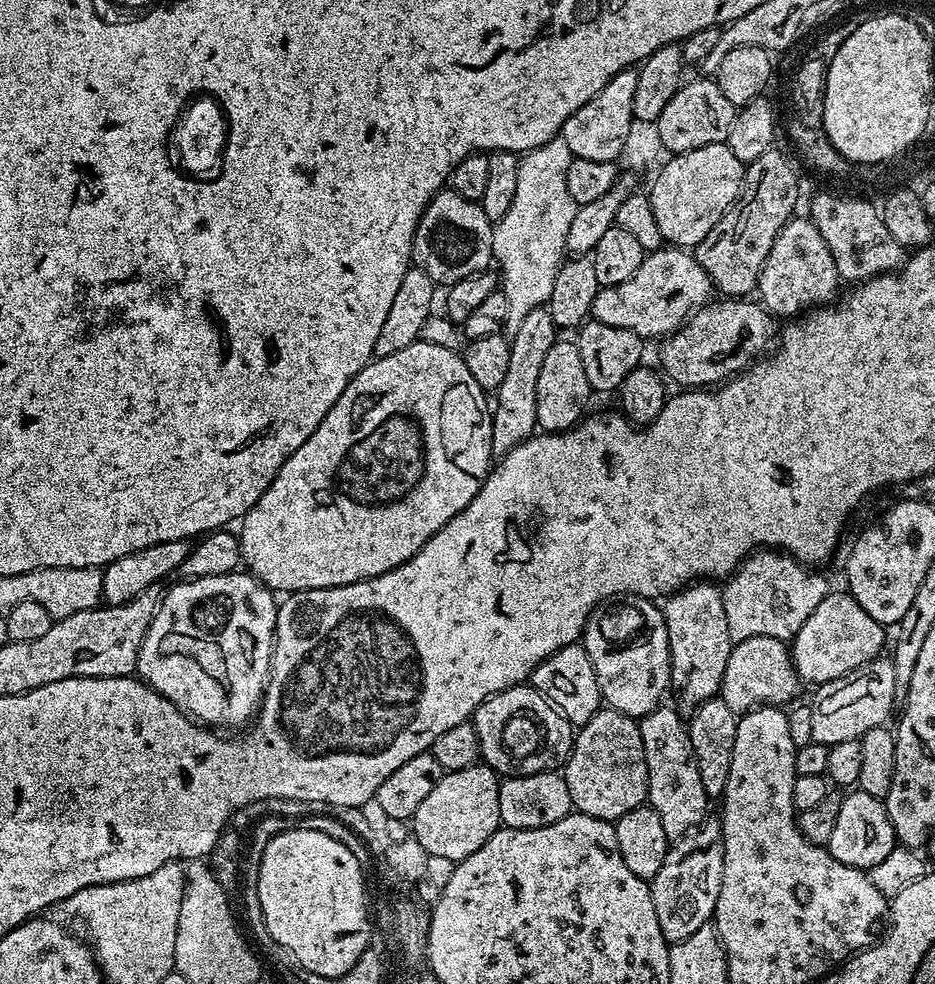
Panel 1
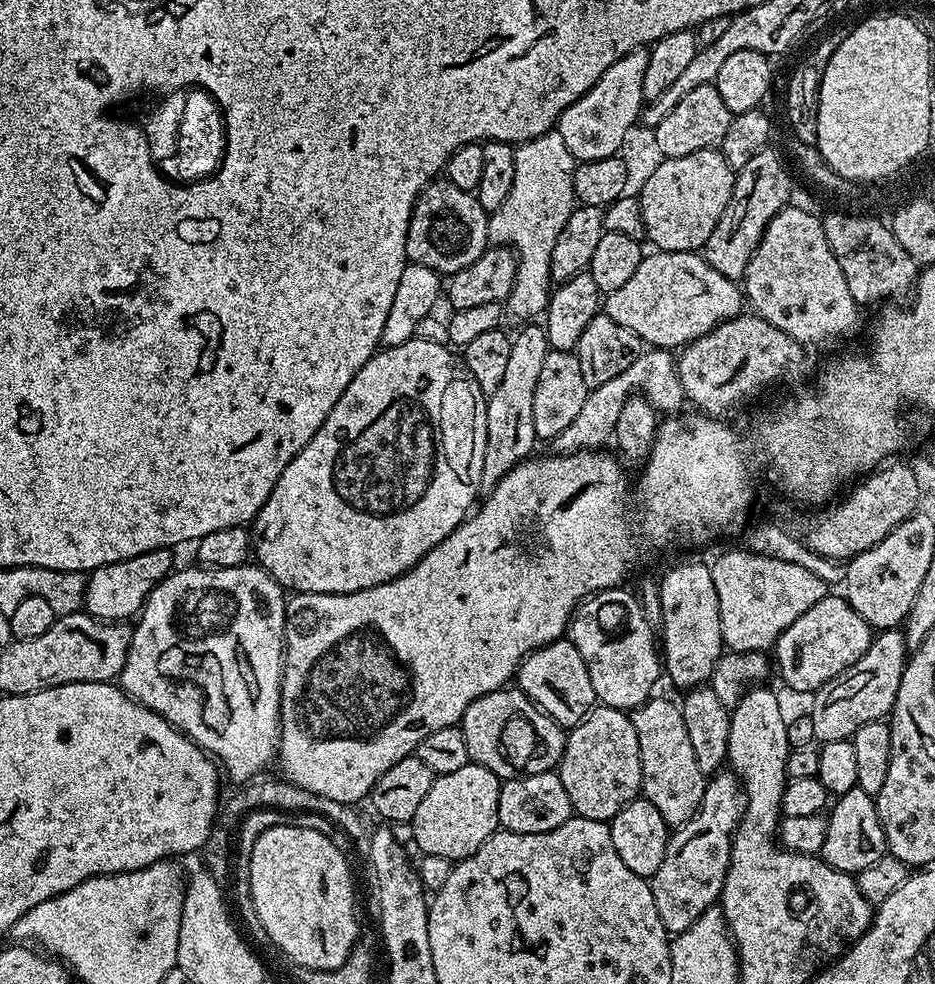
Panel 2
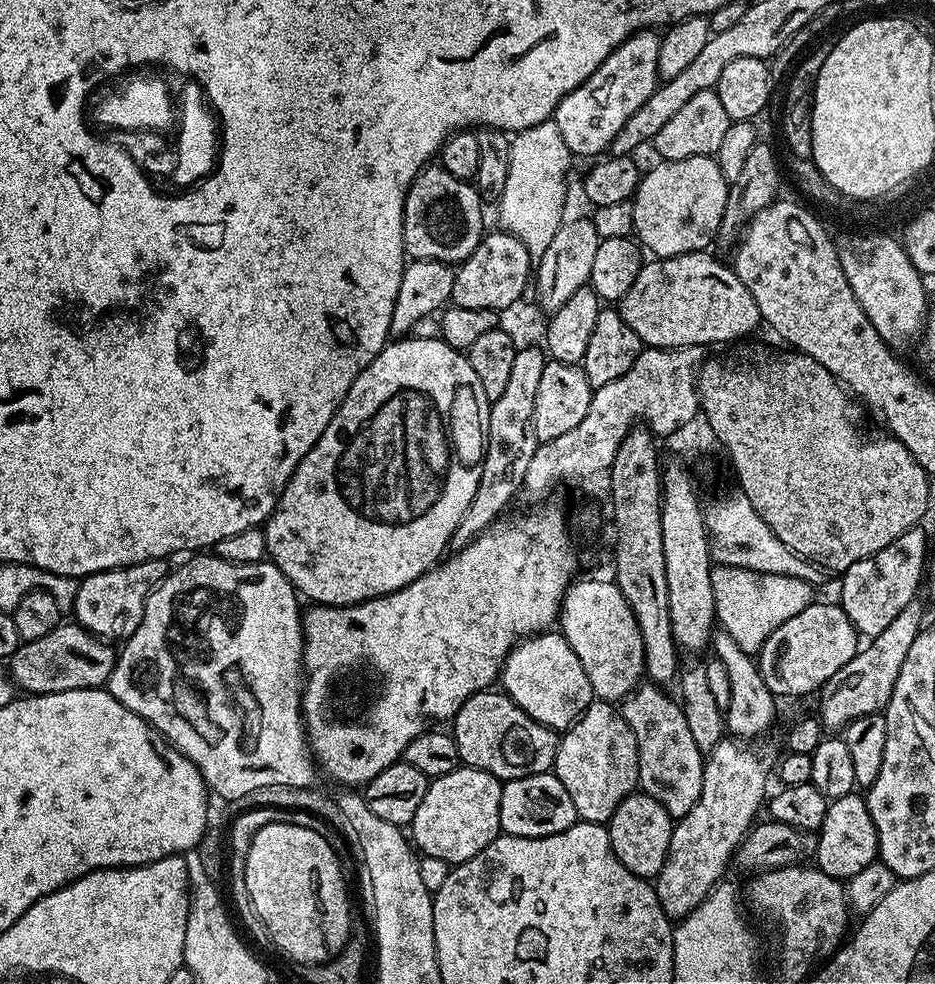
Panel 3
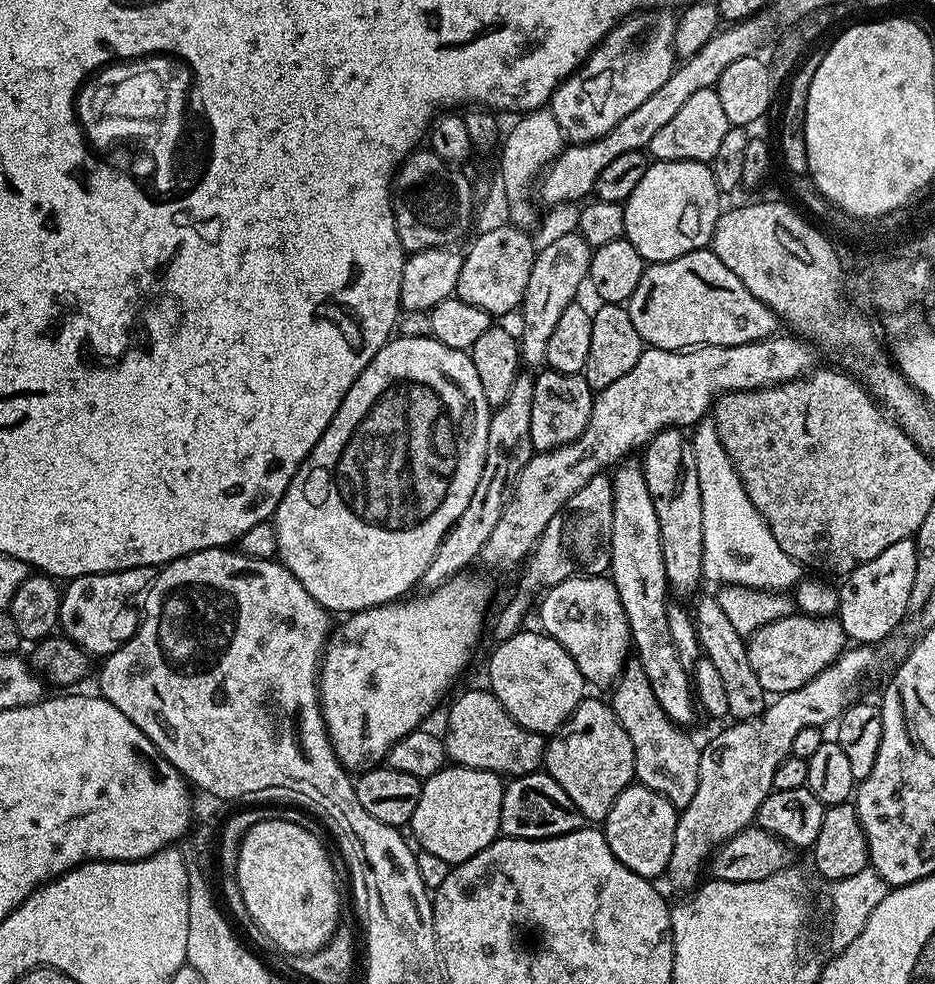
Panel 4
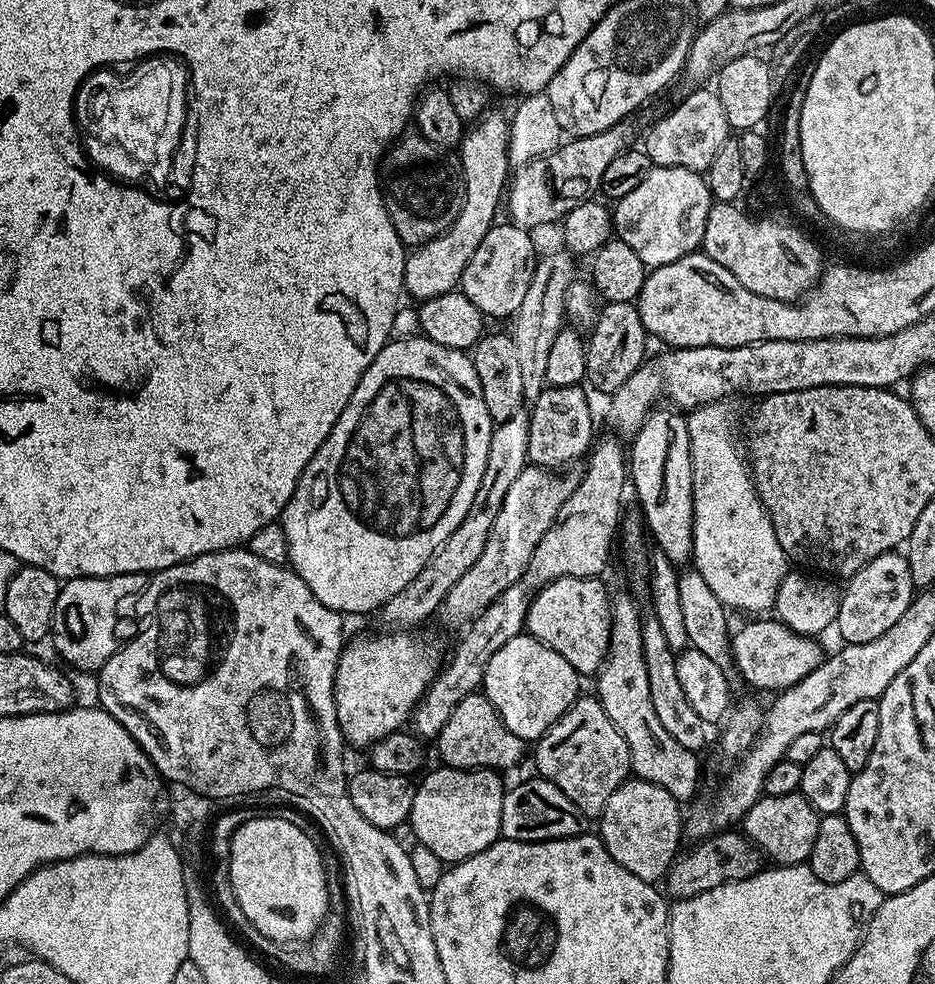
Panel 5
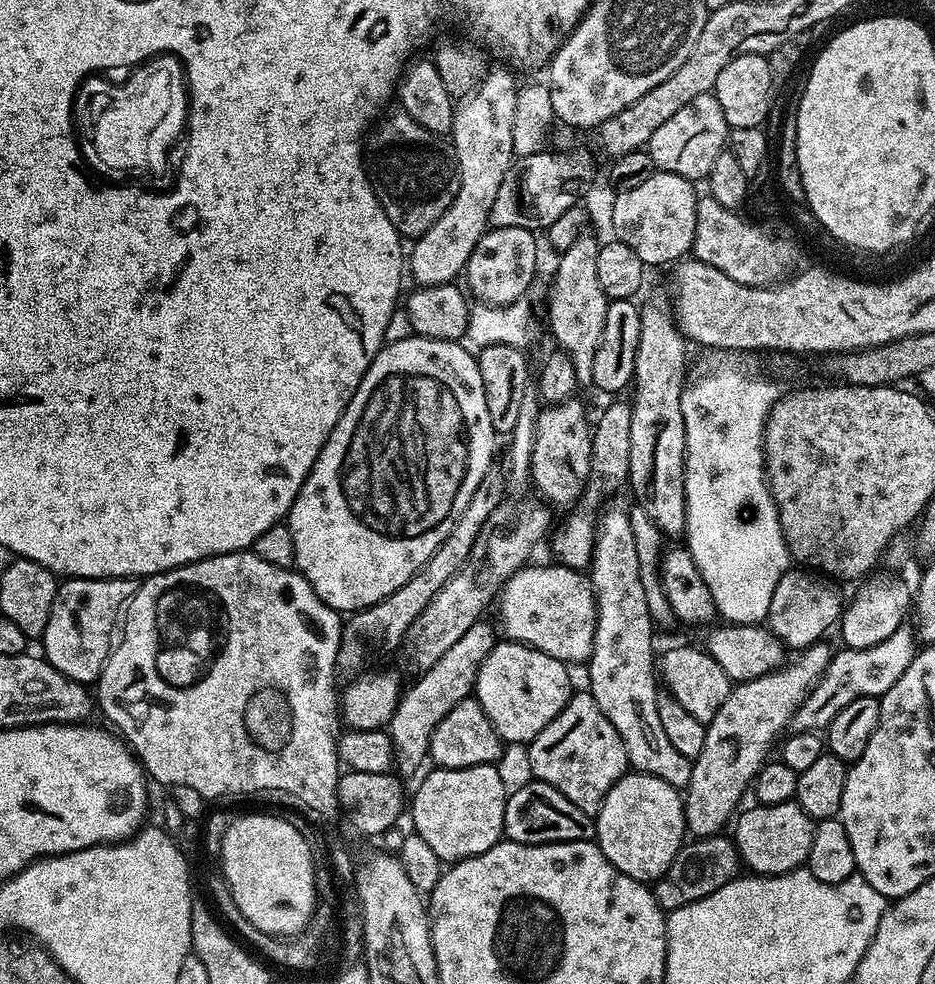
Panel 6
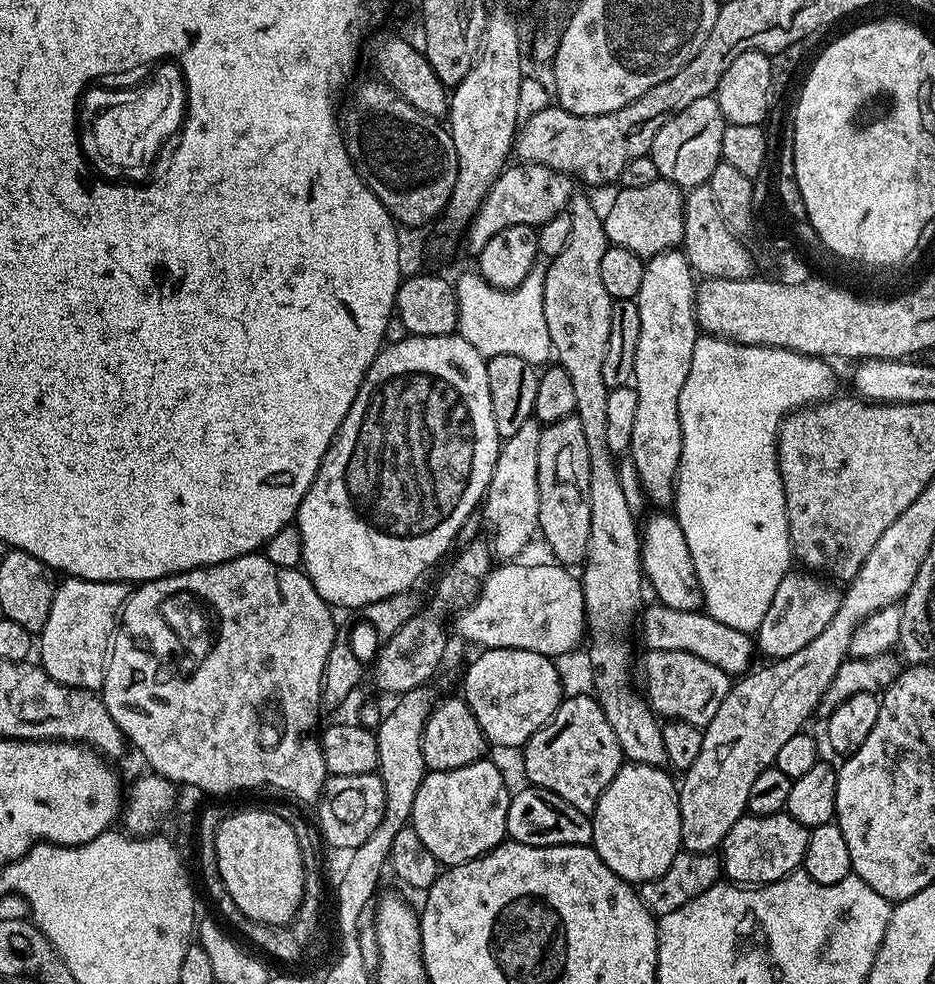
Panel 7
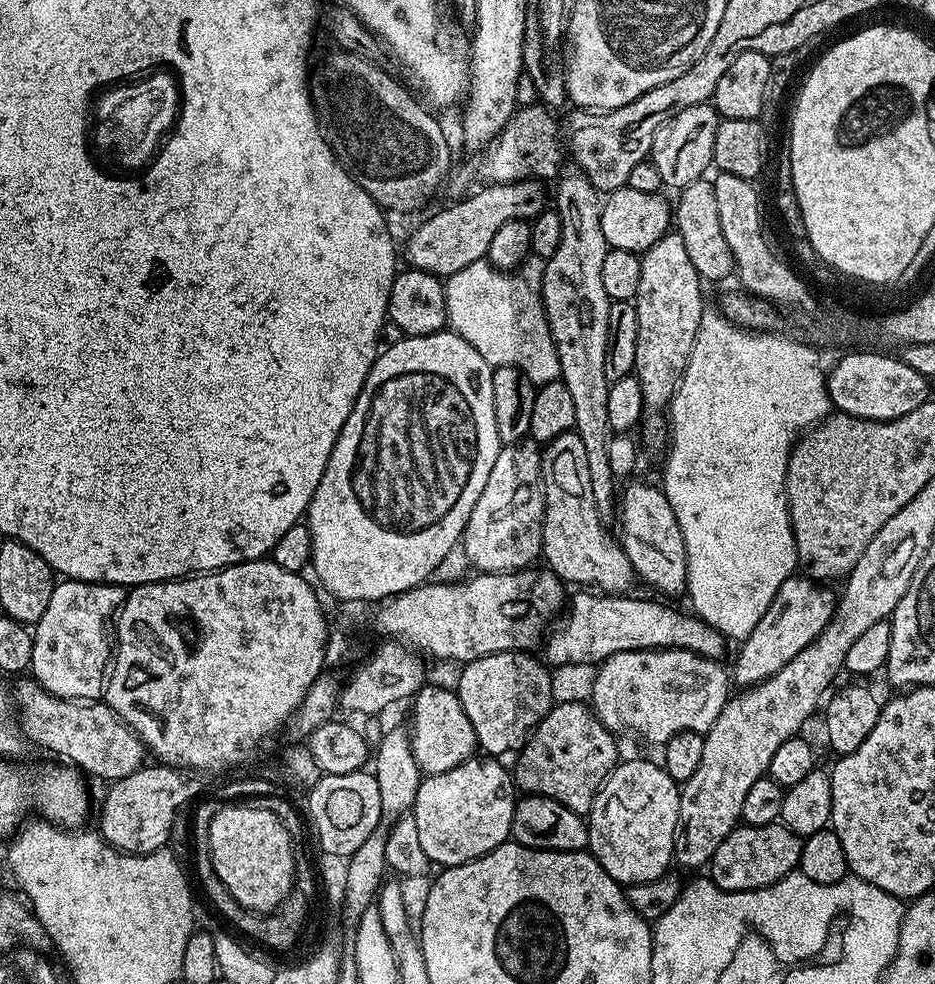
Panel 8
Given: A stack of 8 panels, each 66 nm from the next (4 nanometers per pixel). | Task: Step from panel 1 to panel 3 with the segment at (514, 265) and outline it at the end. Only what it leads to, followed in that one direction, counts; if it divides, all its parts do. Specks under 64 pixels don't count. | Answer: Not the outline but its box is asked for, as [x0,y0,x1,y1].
[498,119,572,253]

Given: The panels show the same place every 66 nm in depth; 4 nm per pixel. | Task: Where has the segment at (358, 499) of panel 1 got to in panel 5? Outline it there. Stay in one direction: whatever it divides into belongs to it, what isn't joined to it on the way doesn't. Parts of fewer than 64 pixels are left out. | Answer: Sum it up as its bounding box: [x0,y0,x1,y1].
[278,338,493,614]

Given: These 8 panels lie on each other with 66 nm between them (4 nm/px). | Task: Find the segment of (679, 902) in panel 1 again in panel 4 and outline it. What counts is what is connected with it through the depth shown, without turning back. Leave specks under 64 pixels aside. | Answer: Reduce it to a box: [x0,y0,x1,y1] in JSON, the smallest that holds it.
[666,646,876,891]

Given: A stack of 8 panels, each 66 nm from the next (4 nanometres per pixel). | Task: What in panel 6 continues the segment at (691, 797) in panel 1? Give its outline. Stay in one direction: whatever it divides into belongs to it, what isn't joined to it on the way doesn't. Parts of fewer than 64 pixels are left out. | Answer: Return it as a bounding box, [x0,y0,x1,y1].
[586,503,692,789]

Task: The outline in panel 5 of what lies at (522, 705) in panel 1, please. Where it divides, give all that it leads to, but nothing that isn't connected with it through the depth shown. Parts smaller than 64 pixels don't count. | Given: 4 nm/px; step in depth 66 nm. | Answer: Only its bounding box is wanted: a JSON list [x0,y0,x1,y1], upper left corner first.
[438,691,525,770]

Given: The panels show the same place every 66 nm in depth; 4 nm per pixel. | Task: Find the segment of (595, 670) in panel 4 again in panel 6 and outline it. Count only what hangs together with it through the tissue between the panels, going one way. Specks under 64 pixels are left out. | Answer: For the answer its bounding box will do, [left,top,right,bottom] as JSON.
[498,562,596,666]

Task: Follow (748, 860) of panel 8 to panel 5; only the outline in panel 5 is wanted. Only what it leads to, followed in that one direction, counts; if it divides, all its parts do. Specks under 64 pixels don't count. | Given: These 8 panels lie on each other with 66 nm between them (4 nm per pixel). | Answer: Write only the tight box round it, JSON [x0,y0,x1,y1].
[742,791,820,865]

